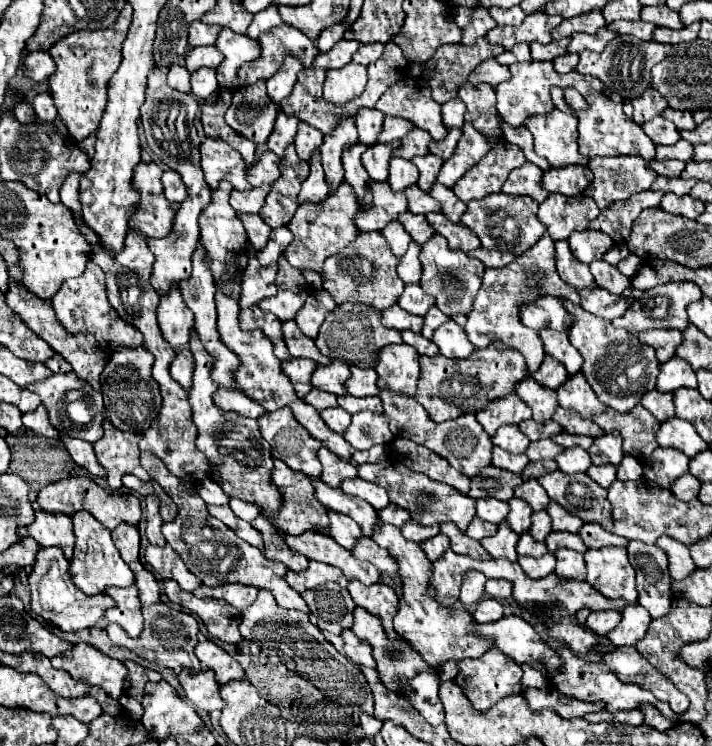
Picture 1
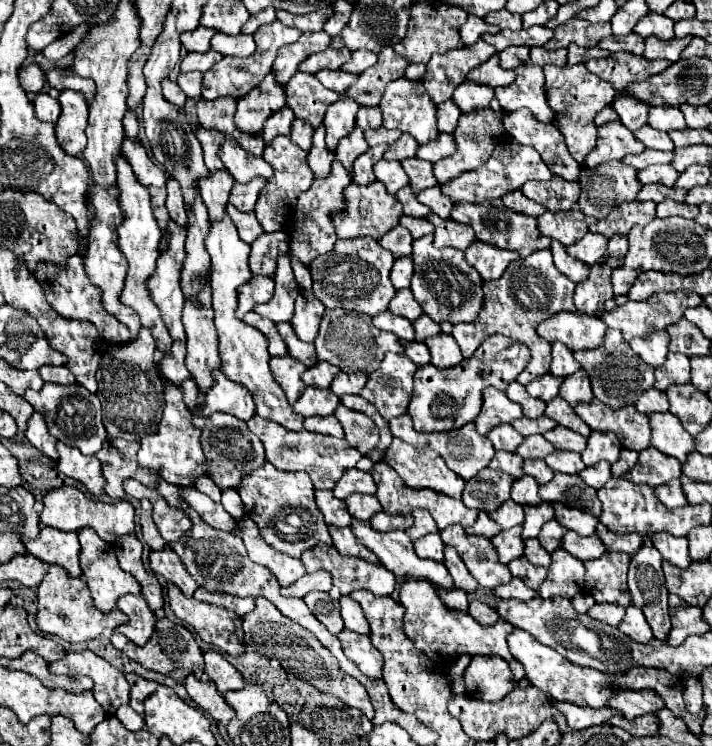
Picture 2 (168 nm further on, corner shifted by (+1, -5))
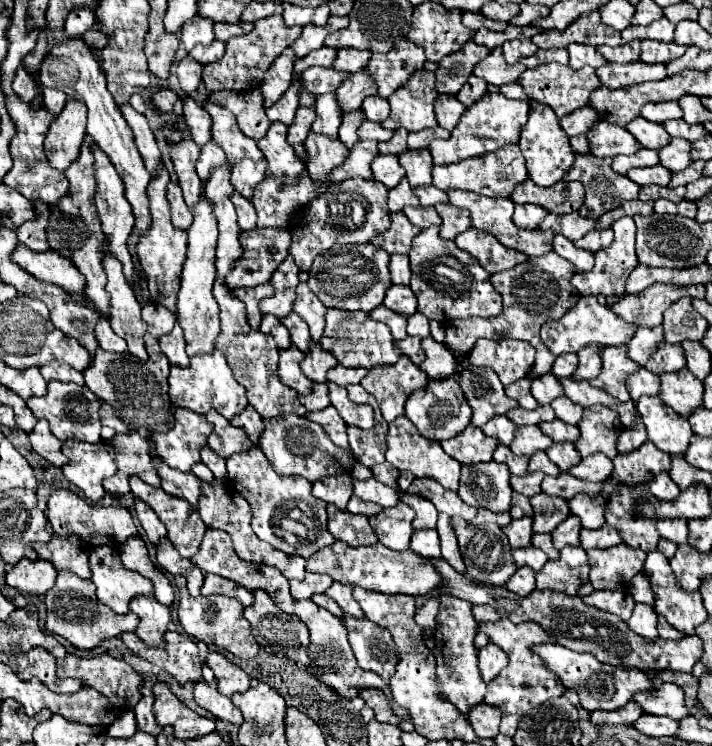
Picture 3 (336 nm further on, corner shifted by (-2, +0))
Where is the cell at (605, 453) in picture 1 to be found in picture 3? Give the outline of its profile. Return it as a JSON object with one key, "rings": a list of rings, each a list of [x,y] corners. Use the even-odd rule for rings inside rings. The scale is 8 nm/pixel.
{"rings":[[[601,406],[587,408],[583,414],[583,420],[579,422],[579,430],[581,430],[581,436],[575,442],[575,448],[583,458],[595,452],[603,452],[611,460],[617,456],[615,446],[617,446],[619,432],[623,432],[623,426],[615,412]]]}

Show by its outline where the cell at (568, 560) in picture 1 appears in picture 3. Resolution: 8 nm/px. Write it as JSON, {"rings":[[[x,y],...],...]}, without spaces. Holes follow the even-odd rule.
{"rings":[[[567,546],[561,550],[559,560],[547,560],[543,570],[537,574],[537,588],[577,594],[587,578],[589,562],[585,550],[579,546]]]}

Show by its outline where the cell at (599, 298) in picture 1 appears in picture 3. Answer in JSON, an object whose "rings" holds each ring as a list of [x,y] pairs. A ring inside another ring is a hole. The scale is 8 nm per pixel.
{"rings":[[[619,218],[613,226],[615,240],[611,246],[599,250],[595,254],[595,266],[589,272],[579,272],[571,278],[571,284],[577,288],[581,296],[613,296],[613,294],[623,294],[625,292],[625,280],[631,274],[631,270],[637,266],[637,256],[635,256],[635,222],[633,218]]]}

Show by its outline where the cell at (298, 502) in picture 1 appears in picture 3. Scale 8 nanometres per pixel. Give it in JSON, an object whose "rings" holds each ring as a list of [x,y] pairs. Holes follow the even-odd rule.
{"rings":[[[259,448],[233,454],[227,460],[227,472],[233,488],[251,504],[253,510],[251,526],[263,542],[269,542],[271,546],[279,548],[285,554],[299,554],[303,558],[309,558],[317,550],[335,542],[335,538],[327,532],[327,504],[311,494],[309,480],[303,480],[301,476],[279,476]],[[295,504],[297,506],[307,504],[305,514],[311,514],[315,520],[311,524],[311,530],[305,528],[301,522],[295,522]]]}

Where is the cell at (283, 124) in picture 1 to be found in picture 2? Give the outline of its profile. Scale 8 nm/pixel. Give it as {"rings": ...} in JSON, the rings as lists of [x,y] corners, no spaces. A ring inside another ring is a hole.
{"rings":[[[284,107],[284,109],[276,111],[272,117],[268,117],[268,121],[264,121],[264,127],[262,127],[262,137],[264,137],[264,141],[268,143],[268,141],[272,141],[276,135],[288,135],[292,121],[294,121],[292,109]]]}

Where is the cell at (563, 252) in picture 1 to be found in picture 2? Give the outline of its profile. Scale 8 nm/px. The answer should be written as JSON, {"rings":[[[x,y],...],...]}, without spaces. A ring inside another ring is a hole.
{"rings":[[[552,241],[550,247],[552,255],[554,255],[554,265],[560,269],[560,273],[564,273],[568,279],[572,279],[574,283],[580,283],[588,277],[590,267],[586,263],[582,263],[580,259],[574,259],[566,253],[566,247],[560,241]]]}

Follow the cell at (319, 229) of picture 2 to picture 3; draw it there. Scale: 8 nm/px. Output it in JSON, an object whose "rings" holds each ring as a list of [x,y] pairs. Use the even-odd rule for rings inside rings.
{"rings":[[[309,134],[305,140],[305,150],[307,150],[307,172],[313,182],[327,186],[329,184],[329,174],[333,168],[343,164],[347,158],[347,148],[343,146],[341,140],[329,138],[329,136],[319,136],[319,134]]]}

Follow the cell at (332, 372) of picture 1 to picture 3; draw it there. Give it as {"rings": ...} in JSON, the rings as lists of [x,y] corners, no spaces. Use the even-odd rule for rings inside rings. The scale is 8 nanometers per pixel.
{"rings":[[[311,344],[311,354],[305,356],[305,360],[301,362],[301,370],[305,372],[305,376],[313,382],[327,382],[327,370],[335,368],[337,360],[333,354],[325,352],[319,344]]]}

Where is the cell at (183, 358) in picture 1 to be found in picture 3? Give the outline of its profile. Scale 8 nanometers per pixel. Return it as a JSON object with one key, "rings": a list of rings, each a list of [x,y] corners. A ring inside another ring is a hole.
{"rings":[[[175,324],[175,328],[169,334],[159,338],[159,346],[161,346],[161,352],[167,356],[171,366],[187,368],[189,356],[185,354],[185,340],[183,340],[183,332],[181,332],[179,324]]]}

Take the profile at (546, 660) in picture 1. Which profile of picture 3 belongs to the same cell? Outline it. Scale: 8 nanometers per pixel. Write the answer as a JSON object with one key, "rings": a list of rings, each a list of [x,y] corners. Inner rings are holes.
{"rings":[[[541,644],[535,646],[533,652],[537,652],[541,656],[541,660],[545,662],[547,670],[551,670],[565,688],[573,688],[579,694],[581,706],[585,710],[615,710],[621,708],[623,704],[627,704],[631,700],[631,696],[635,692],[643,692],[643,690],[651,690],[651,678],[645,672],[639,672],[635,668],[621,668],[621,666],[609,666],[609,664],[601,664],[595,656],[591,654],[579,654],[573,650],[567,650],[559,644]]]}

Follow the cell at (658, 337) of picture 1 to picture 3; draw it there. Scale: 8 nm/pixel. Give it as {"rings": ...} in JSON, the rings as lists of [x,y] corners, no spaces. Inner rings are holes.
{"rings":[[[639,328],[635,336],[629,340],[629,358],[635,360],[637,364],[645,366],[647,360],[655,354],[655,348],[659,346],[659,340],[663,340],[663,328]]]}

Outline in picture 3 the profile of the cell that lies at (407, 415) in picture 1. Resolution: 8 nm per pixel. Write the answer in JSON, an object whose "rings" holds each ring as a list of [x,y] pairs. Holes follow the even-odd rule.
{"rings":[[[469,424],[459,436],[443,440],[441,446],[461,466],[471,466],[471,464],[489,462],[495,448],[499,446],[499,440],[485,436],[481,428]]]}

